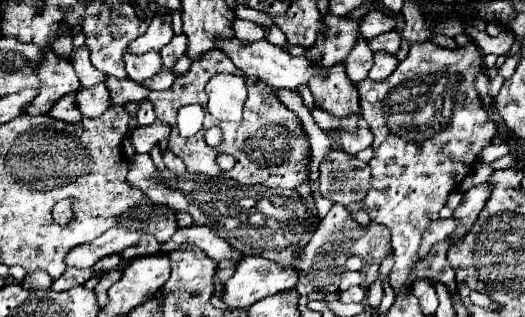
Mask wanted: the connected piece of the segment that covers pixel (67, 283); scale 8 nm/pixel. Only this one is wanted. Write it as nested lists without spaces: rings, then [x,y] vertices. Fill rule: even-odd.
[[[71,266],[71,268],[67,268],[65,270],[65,274],[63,276],[59,276],[55,282],[53,282],[53,290],[71,290],[73,286],[77,286],[77,284],[85,284],[89,278],[93,278],[97,272],[93,270],[93,268],[75,268],[75,266]]]

